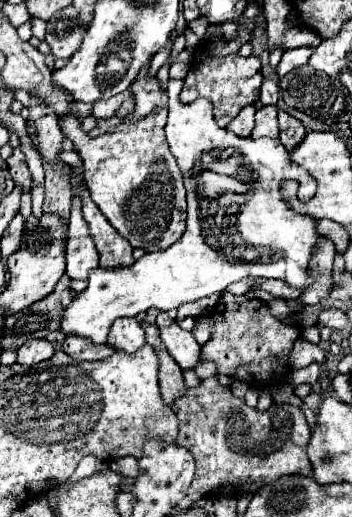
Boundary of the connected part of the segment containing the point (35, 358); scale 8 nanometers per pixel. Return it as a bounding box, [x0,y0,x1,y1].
[18,338,54,366]

